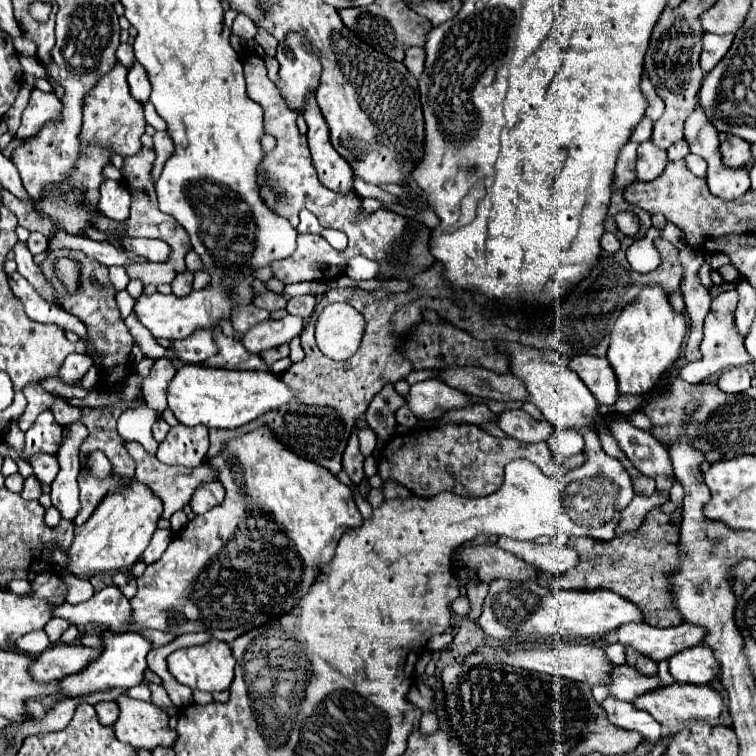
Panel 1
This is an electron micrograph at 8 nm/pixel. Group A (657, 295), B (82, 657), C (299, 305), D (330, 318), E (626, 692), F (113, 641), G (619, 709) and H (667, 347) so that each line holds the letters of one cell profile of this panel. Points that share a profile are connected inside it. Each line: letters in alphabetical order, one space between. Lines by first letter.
A H
B
C
D
E
F
G

